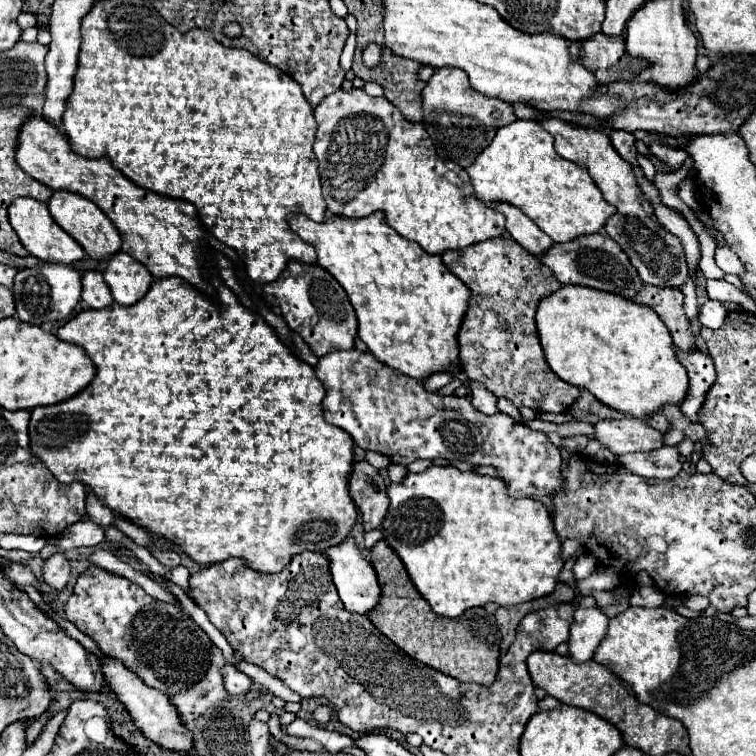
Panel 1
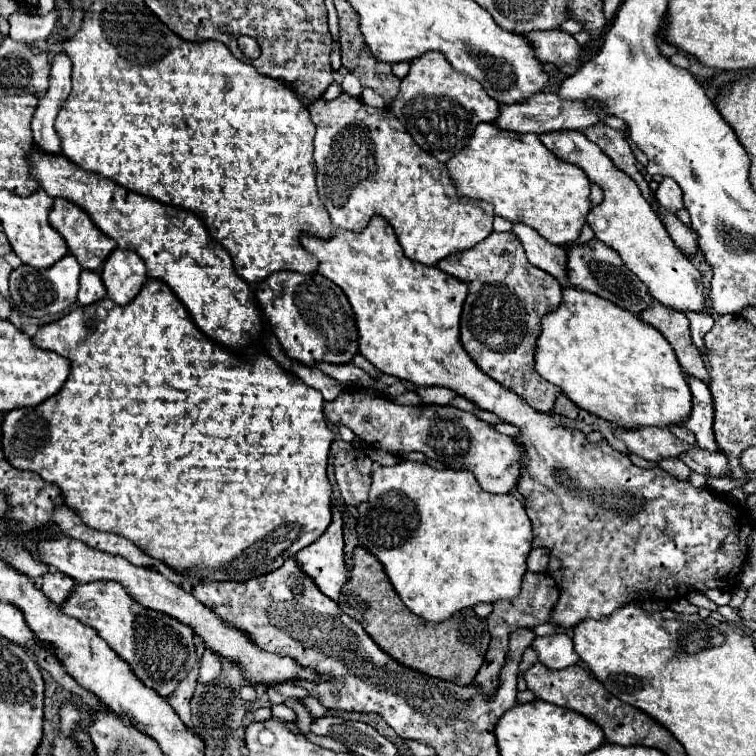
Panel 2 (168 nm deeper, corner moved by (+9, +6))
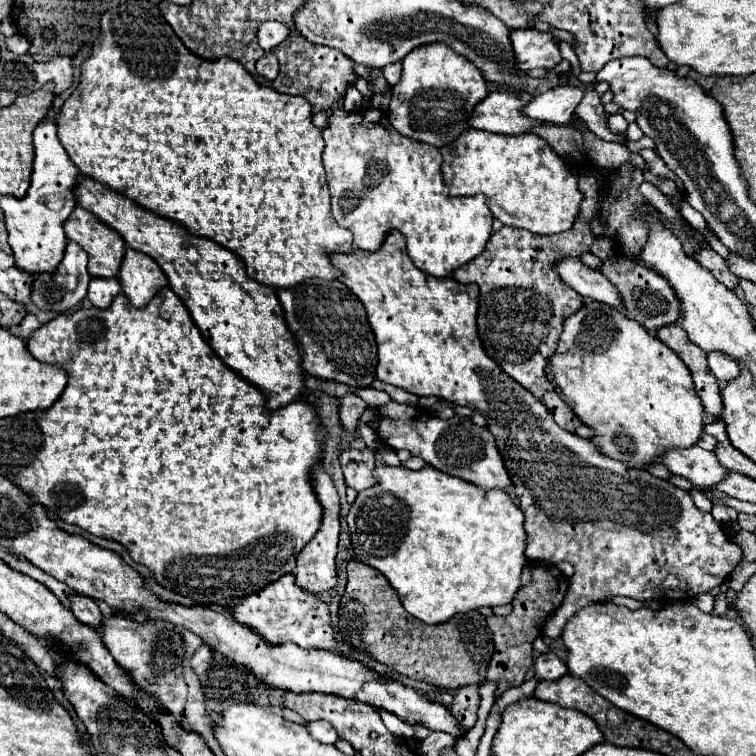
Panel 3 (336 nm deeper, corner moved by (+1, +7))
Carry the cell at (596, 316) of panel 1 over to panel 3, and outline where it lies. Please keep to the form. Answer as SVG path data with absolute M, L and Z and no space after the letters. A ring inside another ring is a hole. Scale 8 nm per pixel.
M600 302L584 304L564 320L558 348L548 358L546 376L574 414L594 428L600 450L616 460L624 460L632 468L644 468L646 464L656 462L666 448L688 448L696 444L702 434L704 408L692 388L688 366L642 324L632 322L612 306Z

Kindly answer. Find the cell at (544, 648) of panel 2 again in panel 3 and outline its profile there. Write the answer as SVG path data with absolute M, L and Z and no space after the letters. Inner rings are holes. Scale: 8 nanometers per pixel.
M544 652L536 658L534 662L534 670L536 670L536 680L558 680L560 676L564 676L566 670L566 662L560 660L556 654L552 652Z

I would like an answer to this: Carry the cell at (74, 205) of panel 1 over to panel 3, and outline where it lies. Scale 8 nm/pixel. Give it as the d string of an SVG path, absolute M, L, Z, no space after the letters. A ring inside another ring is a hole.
M74 208L72 216L64 222L64 232L70 242L76 242L88 252L88 272L96 278L114 278L126 250L120 234L102 224L92 212Z

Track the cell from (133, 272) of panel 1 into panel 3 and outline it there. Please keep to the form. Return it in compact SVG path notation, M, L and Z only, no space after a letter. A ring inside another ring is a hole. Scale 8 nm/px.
M126 248L118 278L122 292L136 308L146 306L156 296L156 292L168 284L160 266L150 256L132 248Z

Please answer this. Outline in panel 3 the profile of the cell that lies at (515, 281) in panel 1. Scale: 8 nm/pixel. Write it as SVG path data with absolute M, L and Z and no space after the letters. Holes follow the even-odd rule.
M591 172L579 175L579 189L584 192L586 200L582 202L574 228L568 232L562 232L560 236L536 236L522 228L504 226L492 234L480 256L452 272L454 280L462 284L474 282L480 286L478 334L486 354L536 398L542 398L546 392L554 390L544 374L544 366L548 356L556 350L562 322L568 318L568 314L582 306L582 296L568 288L568 284L564 284L556 272L552 272L552 264L548 264L548 260L556 260L556 256L566 254L580 256L582 252L590 250L594 240L590 218L594 216L596 208L600 208L600 190L602 183L605 183L603 179L605 176Z

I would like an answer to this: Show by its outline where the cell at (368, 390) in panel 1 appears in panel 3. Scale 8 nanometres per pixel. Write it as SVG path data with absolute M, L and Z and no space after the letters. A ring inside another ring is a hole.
M390 400L390 406L378 408L376 436L380 438L382 444L394 450L410 450L412 456L424 458L430 466L446 474L458 476L462 480L468 480L484 490L494 490L494 488L504 490L512 484L504 458L496 446L496 438L488 428L476 426L470 418L456 414L448 420L442 420L416 406L398 404Z

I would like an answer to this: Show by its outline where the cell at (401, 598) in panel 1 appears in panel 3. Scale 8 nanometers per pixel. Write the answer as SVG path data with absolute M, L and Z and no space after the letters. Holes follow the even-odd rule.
M358 560L348 562L348 584L338 612L338 634L344 642L368 652L394 672L446 690L482 682L494 652L486 616L480 612L464 612L440 626L428 626L404 610L396 590L376 568Z

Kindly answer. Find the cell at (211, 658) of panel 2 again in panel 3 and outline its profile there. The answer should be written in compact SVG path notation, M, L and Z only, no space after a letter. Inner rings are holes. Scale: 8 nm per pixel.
M204 644L194 656L192 656L192 666L194 666L194 672L196 674L204 674L206 670L210 670L214 664L214 654L212 650Z

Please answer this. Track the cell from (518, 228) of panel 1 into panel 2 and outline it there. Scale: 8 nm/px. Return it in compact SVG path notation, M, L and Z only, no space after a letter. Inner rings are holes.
M514 225L512 233L522 241L526 257L534 267L544 269L546 273L556 277L556 281L562 281L560 283L562 287L572 287L572 283L568 281L568 267L566 267L568 257L564 247L548 243L544 237L540 237L534 229L526 225Z

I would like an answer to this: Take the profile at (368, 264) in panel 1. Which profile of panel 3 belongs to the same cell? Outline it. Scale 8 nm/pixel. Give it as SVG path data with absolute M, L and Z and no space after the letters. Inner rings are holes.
M398 230L388 232L376 252L328 252L328 258L342 272L338 280L344 282L366 308L378 346L378 380L416 396L438 396L460 406L470 406L486 416L488 430L496 436L500 452L504 452L504 462L508 462L508 474L520 498L520 508L526 512L528 560L548 564L566 560L574 566L564 602L544 624L546 636L560 638L566 622L578 610L586 608L588 602L610 602L614 596L670 602L692 600L698 592L710 592L730 578L742 560L742 550L722 528L722 522L714 520L710 512L696 508L688 490L676 488L644 468L628 468L622 460L602 454L590 438L562 430L552 416L548 416L548 410L538 398L516 384L486 356L476 332L476 284L464 286L452 278L436 278L418 270L404 252L404 238Z

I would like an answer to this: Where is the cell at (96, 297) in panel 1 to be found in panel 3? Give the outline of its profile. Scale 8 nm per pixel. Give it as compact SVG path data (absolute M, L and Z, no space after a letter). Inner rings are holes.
M92 278L88 288L88 300L96 308L108 308L112 298L120 292L118 278Z

